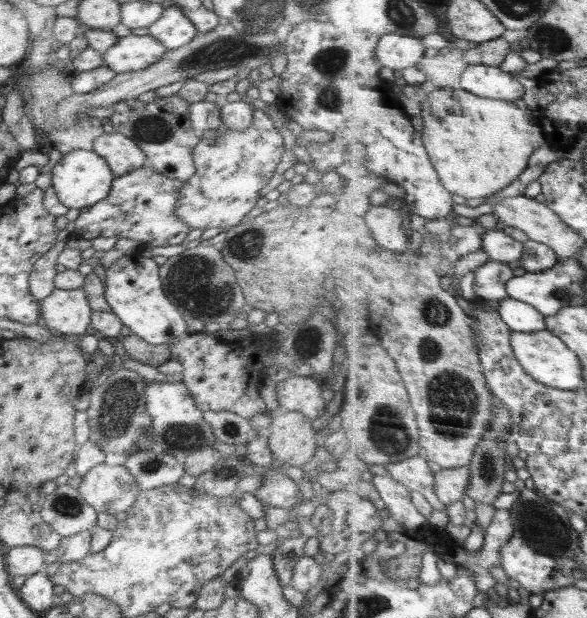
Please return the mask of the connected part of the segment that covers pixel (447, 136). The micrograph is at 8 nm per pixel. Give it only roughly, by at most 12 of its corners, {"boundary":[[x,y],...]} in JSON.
{"boundary":[[464,51],[416,66],[423,139],[442,184],[475,202],[550,144],[514,101],[461,86]]}

